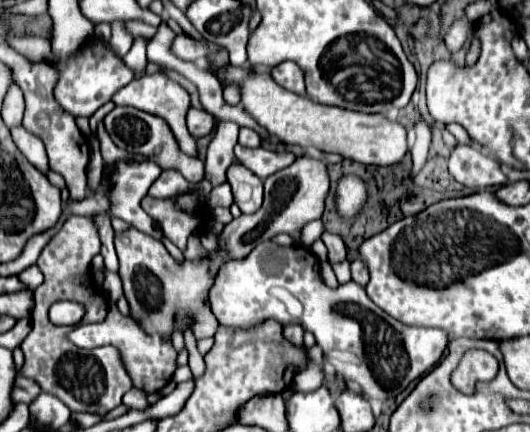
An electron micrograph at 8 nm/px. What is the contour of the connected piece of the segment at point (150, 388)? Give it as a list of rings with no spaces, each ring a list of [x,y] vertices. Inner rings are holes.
[[[109,302],[108,314],[103,322],[81,324],[69,334],[69,338],[75,346],[88,350],[106,344],[115,346],[123,358],[125,370],[127,370],[133,386],[147,394],[159,392],[171,380],[171,376],[177,368],[177,350],[173,348],[173,344],[163,342],[163,338],[147,338],[147,334],[143,334],[143,330],[139,330],[139,322],[135,322],[135,318],[123,316],[112,302]]]

